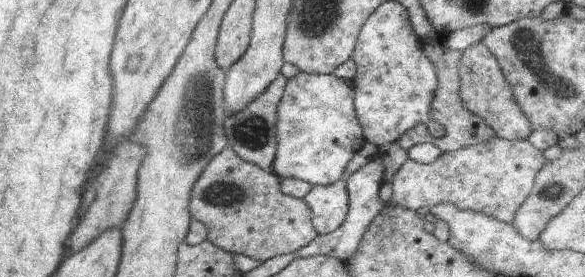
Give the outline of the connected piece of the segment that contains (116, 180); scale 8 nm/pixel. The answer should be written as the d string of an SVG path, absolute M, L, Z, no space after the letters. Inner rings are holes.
M121 138L111 149L109 159L99 169L97 181L93 183L97 197L87 207L85 217L77 225L77 229L69 237L69 249L73 253L81 251L94 239L109 230L119 230L128 218L129 212L133 209L136 200L136 187L138 186L138 169L144 158L144 146L136 144L127 138Z

